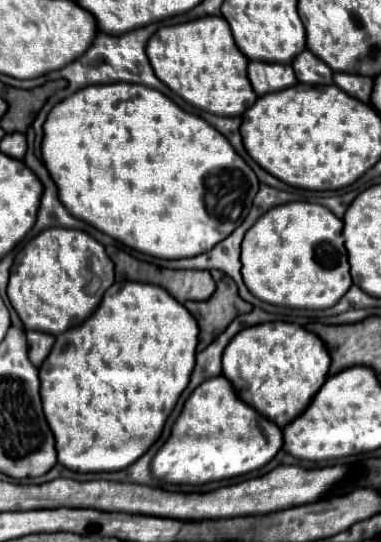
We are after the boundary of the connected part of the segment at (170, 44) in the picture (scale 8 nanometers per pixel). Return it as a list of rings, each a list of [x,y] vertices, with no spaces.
[[[204,17],[182,25],[160,27],[148,41],[146,53],[156,77],[200,111],[220,117],[238,117],[256,101],[246,73],[248,59],[236,47],[224,17]]]

